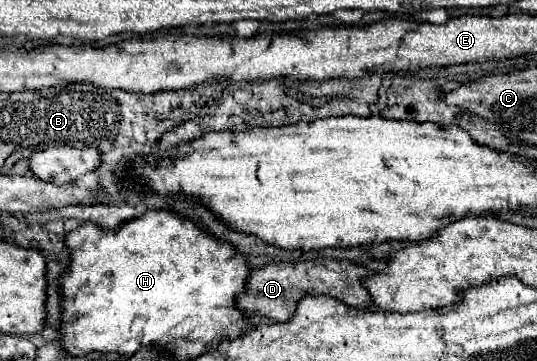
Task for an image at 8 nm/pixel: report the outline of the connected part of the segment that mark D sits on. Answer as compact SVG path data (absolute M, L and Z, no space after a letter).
M314 259L302 263L270 263L260 269L254 269L248 277L248 291L238 297L238 305L248 315L262 315L276 321L288 321L294 317L298 301L304 295L330 295L344 301L356 309L372 309L372 297L366 291L362 279L372 275L374 271L360 267L354 261L328 261L328 259Z

